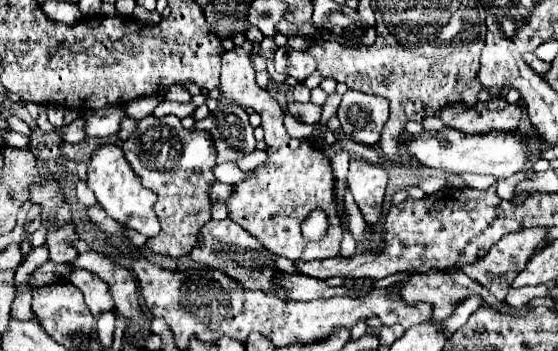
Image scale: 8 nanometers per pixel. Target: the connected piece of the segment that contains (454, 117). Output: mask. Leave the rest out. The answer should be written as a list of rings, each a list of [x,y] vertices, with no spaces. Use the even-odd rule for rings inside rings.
[[[495,99],[491,103],[475,105],[473,109],[463,107],[449,107],[441,111],[441,121],[447,123],[453,129],[459,129],[463,133],[487,133],[487,131],[499,131],[499,129],[517,129],[521,123],[521,105],[519,103],[507,103],[505,99]]]

